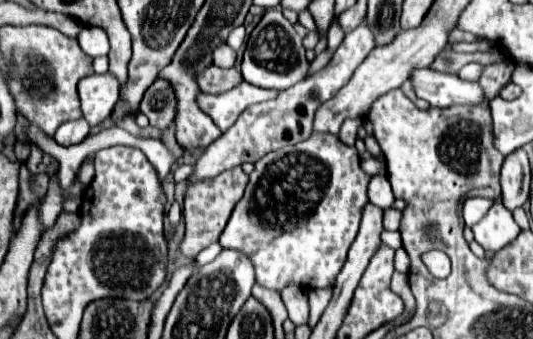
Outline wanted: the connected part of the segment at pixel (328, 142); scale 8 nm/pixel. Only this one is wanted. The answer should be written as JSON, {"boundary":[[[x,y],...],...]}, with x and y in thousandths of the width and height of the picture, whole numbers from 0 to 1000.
{"boundary":[[[587,389],[576,413],[493,460],[467,519],[460,578],[441,608],[411,714],[418,732],[445,732],[467,749],[482,832],[531,855],[531,844],[553,832],[572,850],[625,850],[629,820],[640,802],[655,726],[662,720],[677,619],[692,596],[689,543],[692,519],[674,496],[674,454],[666,431],[644,425],[629,395]]]}

